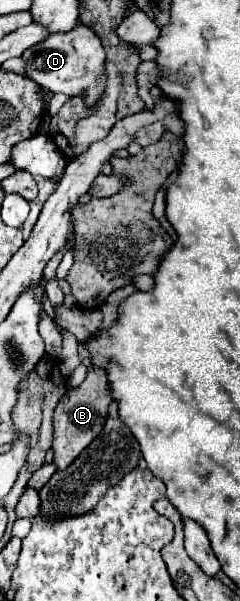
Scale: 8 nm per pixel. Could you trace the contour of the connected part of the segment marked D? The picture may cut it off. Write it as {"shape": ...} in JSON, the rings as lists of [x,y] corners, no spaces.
{"shape":[[[78,24],[68,32],[50,34],[44,42],[32,46],[22,54],[26,62],[26,76],[50,92],[62,92],[66,96],[86,96],[86,102],[92,106],[104,92],[104,80],[100,80],[104,66],[104,48],[100,38],[92,28]]]}

